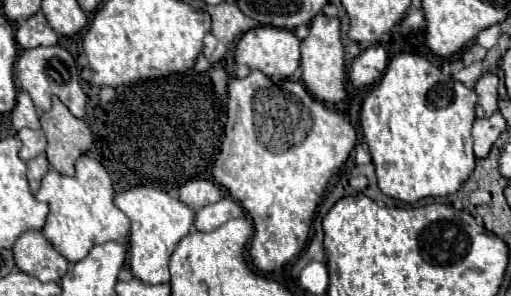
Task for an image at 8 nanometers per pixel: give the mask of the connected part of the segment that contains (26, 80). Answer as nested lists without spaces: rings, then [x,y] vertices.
[[[54,45],[54,47],[34,47],[34,49],[26,49],[20,53],[18,61],[16,61],[16,79],[18,85],[30,93],[34,107],[38,111],[48,111],[50,107],[50,97],[56,95],[74,117],[84,117],[86,113],[86,95],[78,83],[78,69],[76,69],[76,61],[72,59],[72,55]]]

